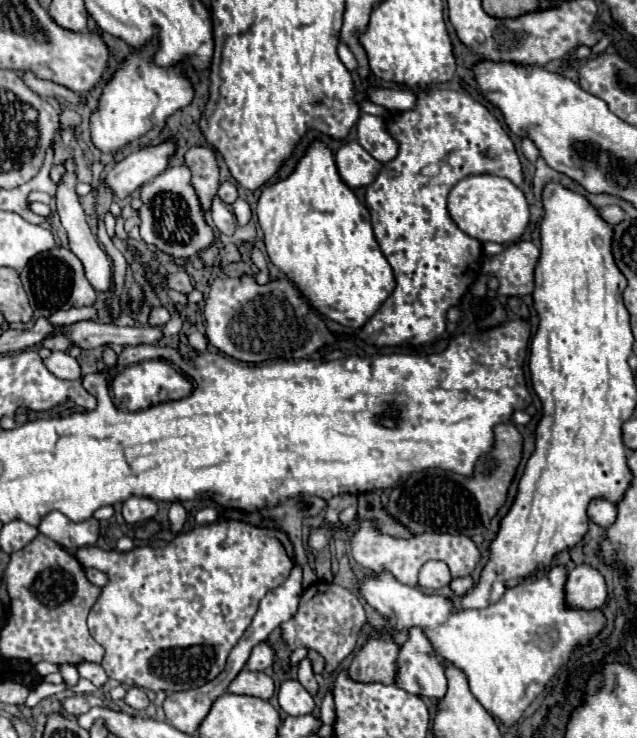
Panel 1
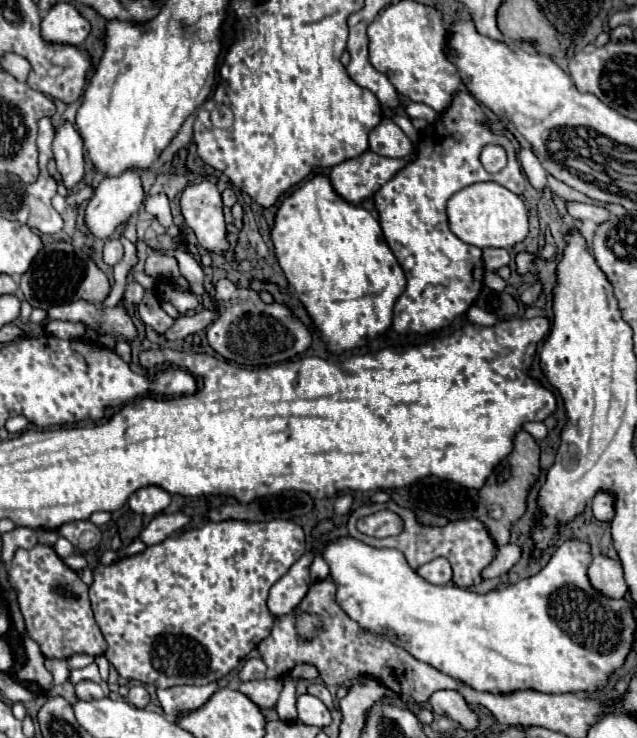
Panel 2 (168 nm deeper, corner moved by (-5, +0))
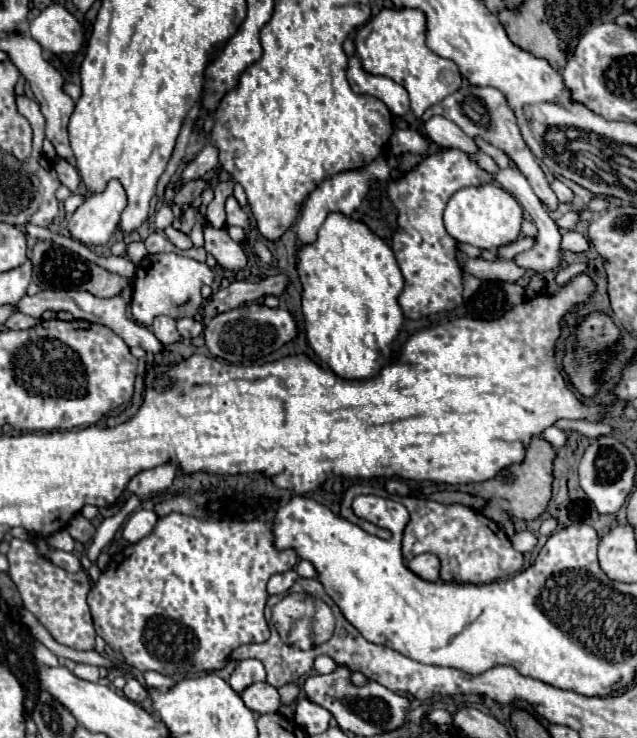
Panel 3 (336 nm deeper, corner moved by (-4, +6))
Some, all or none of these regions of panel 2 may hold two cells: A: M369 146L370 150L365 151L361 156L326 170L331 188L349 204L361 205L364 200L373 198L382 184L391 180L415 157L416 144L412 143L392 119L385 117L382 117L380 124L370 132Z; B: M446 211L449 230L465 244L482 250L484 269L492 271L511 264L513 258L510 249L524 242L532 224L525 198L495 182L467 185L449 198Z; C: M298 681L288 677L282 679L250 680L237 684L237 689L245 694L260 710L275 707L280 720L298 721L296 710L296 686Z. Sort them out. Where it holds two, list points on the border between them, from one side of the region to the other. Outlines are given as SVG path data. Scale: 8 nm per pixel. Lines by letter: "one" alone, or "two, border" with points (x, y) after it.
A: two, border (370, 150), (389, 157), (403, 157), (411, 152), (413, 153)
B: two, border (509, 249), (485, 247), (482, 250)
C: two, border (282, 679), (282, 689), (275, 702), (275, 707)

